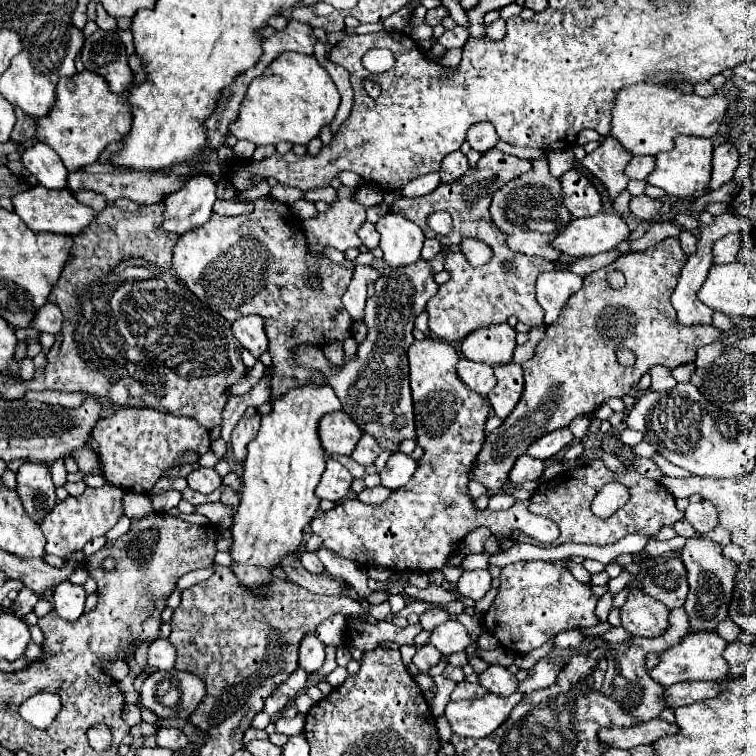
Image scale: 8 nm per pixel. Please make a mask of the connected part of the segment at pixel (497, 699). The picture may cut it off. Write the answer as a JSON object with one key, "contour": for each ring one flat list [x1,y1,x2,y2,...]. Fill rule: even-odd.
{"contour":[[486,693,480,699,468,701,450,701,446,705,446,719,452,725,452,731,462,737,488,737,494,729,498,729,510,715,510,711,520,703,524,695,492,695]]}

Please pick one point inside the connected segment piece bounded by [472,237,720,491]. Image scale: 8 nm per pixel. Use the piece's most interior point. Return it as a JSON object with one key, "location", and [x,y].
{"location":[575,369]}

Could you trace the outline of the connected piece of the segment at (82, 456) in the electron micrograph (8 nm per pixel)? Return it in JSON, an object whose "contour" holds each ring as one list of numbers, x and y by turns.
{"contour":[[76,451,74,459,76,459,82,473,86,473,86,475,98,475,100,473,100,461,98,461,96,453,92,453,92,451]]}

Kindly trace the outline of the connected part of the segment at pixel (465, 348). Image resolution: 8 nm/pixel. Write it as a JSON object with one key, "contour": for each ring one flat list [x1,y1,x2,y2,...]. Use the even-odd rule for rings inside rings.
{"contour":[[496,323,480,327,462,339,462,355,470,361,480,361,488,365,512,361,516,347,516,331,508,323]]}

